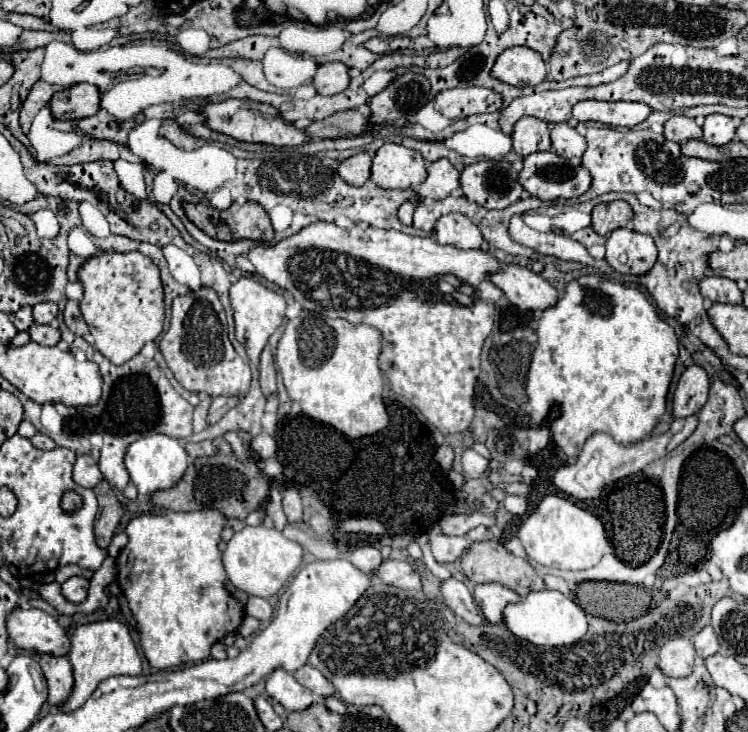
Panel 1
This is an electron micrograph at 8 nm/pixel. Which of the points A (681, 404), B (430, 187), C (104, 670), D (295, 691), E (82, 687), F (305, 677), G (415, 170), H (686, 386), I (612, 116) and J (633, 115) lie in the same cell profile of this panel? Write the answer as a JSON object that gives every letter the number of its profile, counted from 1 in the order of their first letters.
{"A":1,"B":2,"C":3,"D":4,"E":3,"F":5,"G":6,"H":1,"I":7,"J":7}

